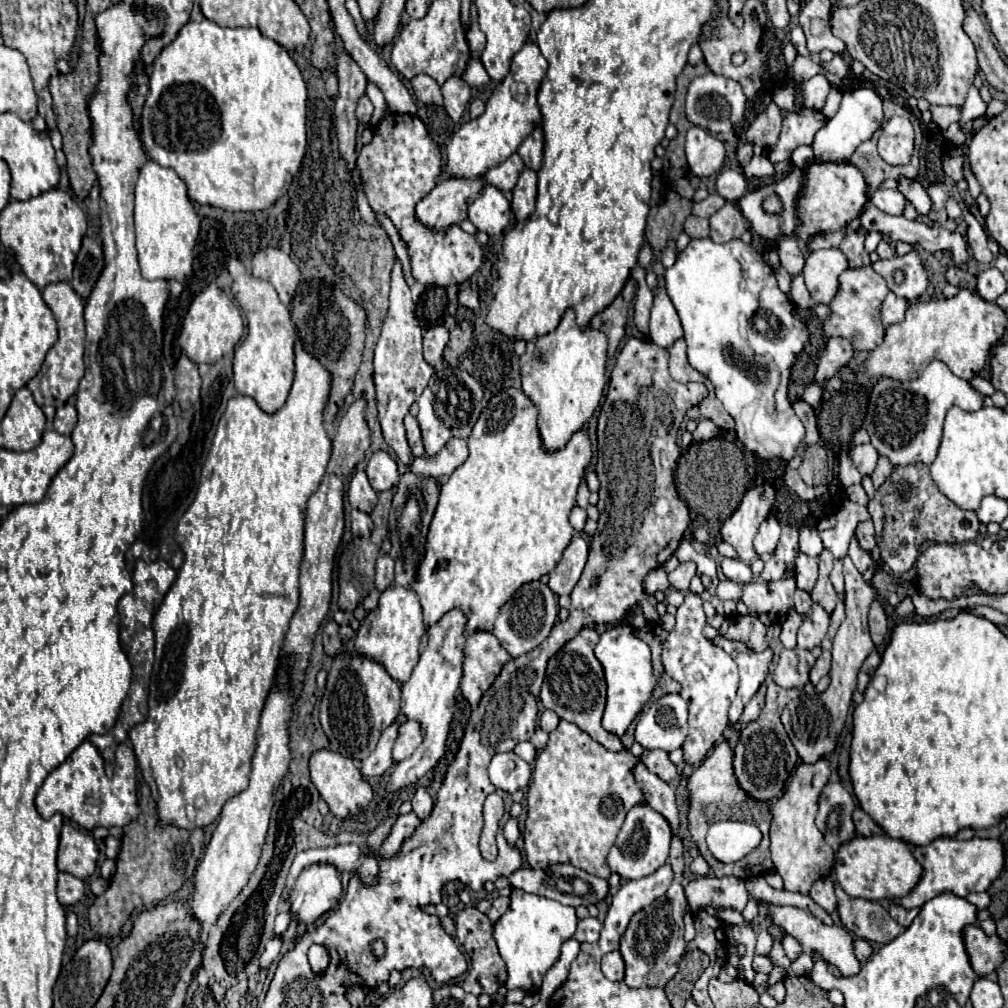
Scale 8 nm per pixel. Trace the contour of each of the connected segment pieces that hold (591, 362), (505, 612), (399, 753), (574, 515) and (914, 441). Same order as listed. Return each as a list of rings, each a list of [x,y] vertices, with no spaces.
[[[566,310],[560,326],[554,332],[526,344],[526,354],[520,358],[520,376],[522,376],[522,392],[538,408],[538,430],[544,450],[548,452],[562,450],[572,438],[572,434],[584,428],[584,424],[590,420],[590,416],[600,404],[606,386],[606,336],[592,328],[582,332],[574,320],[574,312]]]
[[[528,582],[522,588],[518,588],[514,596],[504,604],[504,608],[500,610],[500,616],[496,618],[492,634],[498,638],[500,646],[504,646],[504,650],[512,658],[518,658],[530,652],[532,648],[540,646],[544,638],[548,638],[556,618],[558,618],[558,600],[554,600],[552,590],[542,582]]]
[[[406,720],[400,724],[400,734],[394,742],[394,750],[392,750],[392,758],[394,762],[402,762],[404,758],[408,758],[422,742],[422,732],[420,726],[412,720]]]
[[[574,506],[572,508],[572,512],[570,512],[570,524],[572,524],[572,528],[574,530],[578,530],[578,532],[582,532],[582,528],[584,528],[584,524],[586,524],[586,510],[582,510],[580,506]]]
[[[934,360],[918,380],[898,382],[880,378],[870,394],[864,428],[870,434],[870,444],[880,452],[880,456],[888,458],[894,468],[916,462],[932,464],[938,454],[942,424],[948,408],[958,406],[962,410],[980,410],[982,400],[984,396],[976,392],[968,380],[954,376],[944,362]]]

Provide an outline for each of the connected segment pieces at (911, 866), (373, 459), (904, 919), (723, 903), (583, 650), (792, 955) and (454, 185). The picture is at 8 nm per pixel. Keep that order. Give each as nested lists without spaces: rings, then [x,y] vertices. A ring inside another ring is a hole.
[[[854,836],[844,842],[836,852],[836,864],[830,872],[832,882],[840,884],[848,896],[866,900],[894,900],[908,894],[920,880],[922,866],[910,852],[910,846],[902,840],[880,836]]]
[[[376,450],[370,456],[370,462],[366,466],[366,474],[368,474],[368,480],[372,482],[372,488],[376,492],[390,490],[400,480],[396,460],[388,452],[384,452],[384,450]]]
[[[892,904],[890,906],[890,916],[900,924],[900,926],[910,926],[912,924],[912,920],[918,916],[918,908],[914,908],[914,910],[904,910],[902,906],[898,906],[898,904]]]
[[[706,876],[696,878],[686,886],[686,900],[692,912],[704,910],[706,906],[714,906],[718,910],[734,908],[742,912],[748,900],[748,892],[744,888],[744,880],[736,876],[724,876],[724,878]]]
[[[582,628],[576,638],[572,638],[564,648],[560,648],[550,658],[546,678],[542,684],[540,702],[544,704],[544,708],[554,710],[562,720],[578,724],[580,730],[588,732],[606,750],[618,752],[618,750],[624,750],[620,738],[616,734],[606,732],[600,726],[600,718],[606,704],[606,682],[604,682],[604,670],[594,656],[596,642],[598,642],[598,632],[592,628]]]
[[[784,936],[784,938],[782,938],[782,946],[784,946],[784,952],[786,952],[786,956],[788,956],[790,960],[796,960],[796,958],[802,954],[800,942],[796,942],[796,938],[792,938],[792,936]]]
[[[446,178],[416,204],[416,220],[432,232],[444,232],[448,226],[466,220],[468,206],[482,192],[482,188],[482,178]]]

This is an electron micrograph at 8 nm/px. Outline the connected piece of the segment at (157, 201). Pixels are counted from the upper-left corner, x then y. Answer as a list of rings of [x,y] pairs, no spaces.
[[[148,160],[134,186],[134,222],[138,262],[146,280],[178,280],[183,283],[192,274],[194,244],[200,220],[186,196],[186,184],[174,170]]]

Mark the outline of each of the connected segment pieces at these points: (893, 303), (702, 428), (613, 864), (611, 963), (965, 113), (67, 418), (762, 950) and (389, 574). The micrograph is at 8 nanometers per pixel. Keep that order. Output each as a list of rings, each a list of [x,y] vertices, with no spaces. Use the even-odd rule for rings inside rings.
[[[888,294],[886,300],[882,302],[882,308],[880,308],[880,320],[882,320],[882,326],[888,328],[896,322],[902,322],[904,320],[904,312],[908,308],[908,302],[904,298],[898,298],[896,294]]]
[[[700,420],[698,428],[692,432],[693,440],[696,442],[712,440],[718,434],[718,426],[712,420]]]
[[[638,804],[628,812],[620,834],[606,856],[606,862],[612,874],[618,874],[622,880],[640,880],[644,876],[654,874],[668,860],[670,838],[672,832],[668,822],[658,812],[654,812],[648,804]]]
[[[608,952],[602,958],[602,972],[608,980],[624,980],[624,958],[620,952]]]
[[[970,88],[968,90],[968,98],[966,98],[966,104],[962,108],[962,122],[968,122],[968,120],[974,120],[978,116],[984,116],[986,112],[986,102],[980,98],[978,94],[978,88]]]
[[[64,404],[56,410],[56,418],[54,418],[54,430],[60,432],[60,434],[70,434],[76,426],[76,420],[78,420],[78,414],[76,414],[76,408],[72,404]]]
[[[762,928],[758,934],[758,942],[756,942],[756,954],[768,954],[772,948],[772,936]]]
[[[382,554],[376,560],[376,588],[386,590],[394,578],[394,560],[390,554]]]

